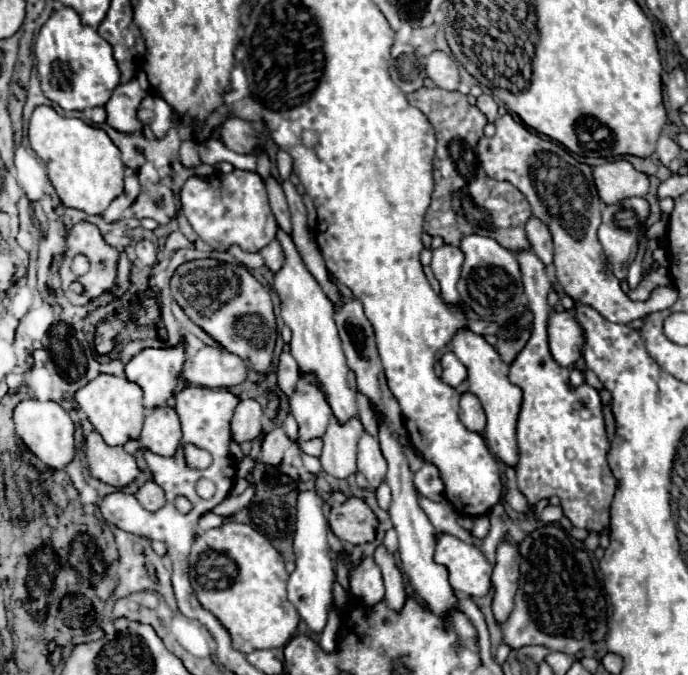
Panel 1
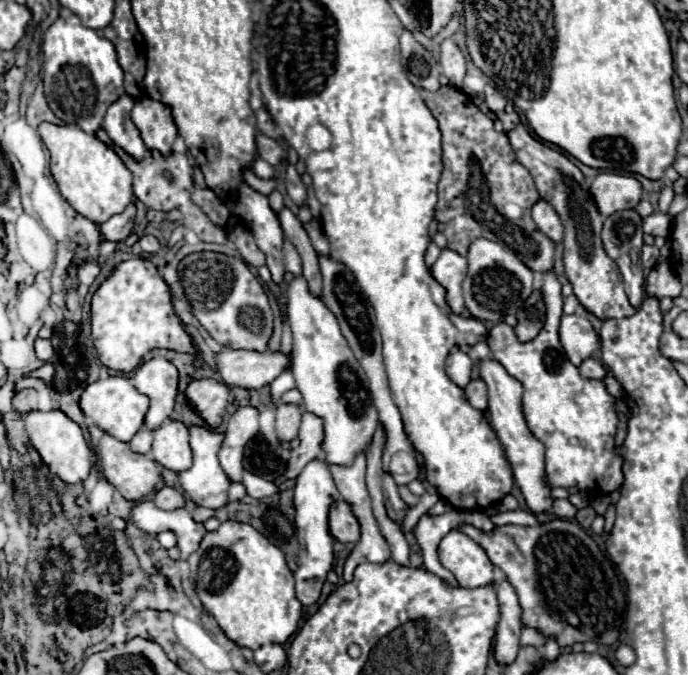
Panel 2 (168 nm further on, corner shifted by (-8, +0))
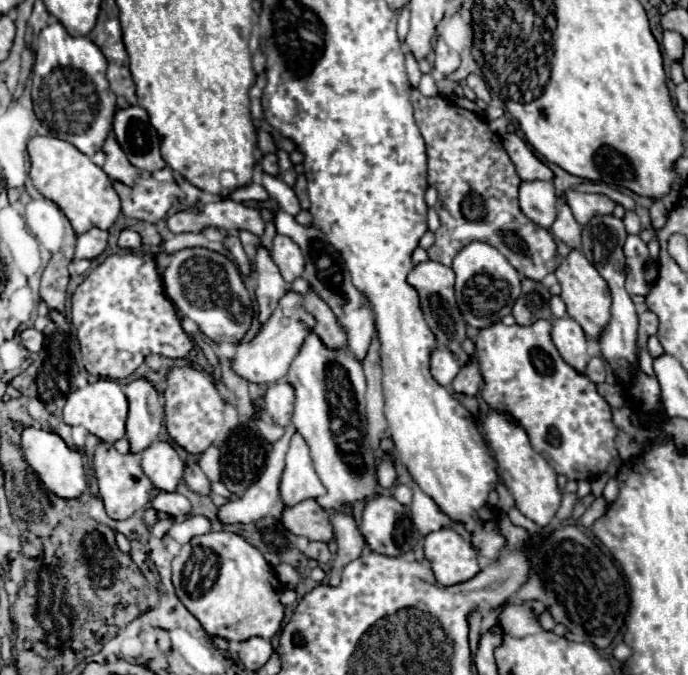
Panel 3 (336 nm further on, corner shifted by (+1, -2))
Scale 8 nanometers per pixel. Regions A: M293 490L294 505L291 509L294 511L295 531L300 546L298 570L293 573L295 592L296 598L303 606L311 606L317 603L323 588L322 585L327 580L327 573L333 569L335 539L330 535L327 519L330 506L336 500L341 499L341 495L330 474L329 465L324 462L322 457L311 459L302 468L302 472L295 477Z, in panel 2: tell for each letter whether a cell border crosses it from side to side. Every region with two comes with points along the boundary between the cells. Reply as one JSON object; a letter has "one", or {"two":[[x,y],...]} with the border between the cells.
{"A":"one"}

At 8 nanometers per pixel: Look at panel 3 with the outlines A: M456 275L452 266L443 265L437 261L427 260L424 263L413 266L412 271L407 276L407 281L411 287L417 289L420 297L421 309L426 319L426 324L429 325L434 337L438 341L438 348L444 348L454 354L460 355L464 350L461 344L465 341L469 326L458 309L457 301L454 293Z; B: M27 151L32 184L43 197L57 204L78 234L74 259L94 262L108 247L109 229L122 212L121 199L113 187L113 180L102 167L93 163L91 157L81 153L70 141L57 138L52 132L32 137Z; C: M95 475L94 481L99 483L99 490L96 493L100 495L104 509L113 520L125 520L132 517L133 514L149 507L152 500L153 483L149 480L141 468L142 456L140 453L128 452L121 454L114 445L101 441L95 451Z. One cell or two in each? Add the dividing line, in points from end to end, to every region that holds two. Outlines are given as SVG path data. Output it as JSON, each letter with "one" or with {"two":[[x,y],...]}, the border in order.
{"A":"one","B":{"two":[[108,230],[92,227],[78,234]]},"C":"one"}

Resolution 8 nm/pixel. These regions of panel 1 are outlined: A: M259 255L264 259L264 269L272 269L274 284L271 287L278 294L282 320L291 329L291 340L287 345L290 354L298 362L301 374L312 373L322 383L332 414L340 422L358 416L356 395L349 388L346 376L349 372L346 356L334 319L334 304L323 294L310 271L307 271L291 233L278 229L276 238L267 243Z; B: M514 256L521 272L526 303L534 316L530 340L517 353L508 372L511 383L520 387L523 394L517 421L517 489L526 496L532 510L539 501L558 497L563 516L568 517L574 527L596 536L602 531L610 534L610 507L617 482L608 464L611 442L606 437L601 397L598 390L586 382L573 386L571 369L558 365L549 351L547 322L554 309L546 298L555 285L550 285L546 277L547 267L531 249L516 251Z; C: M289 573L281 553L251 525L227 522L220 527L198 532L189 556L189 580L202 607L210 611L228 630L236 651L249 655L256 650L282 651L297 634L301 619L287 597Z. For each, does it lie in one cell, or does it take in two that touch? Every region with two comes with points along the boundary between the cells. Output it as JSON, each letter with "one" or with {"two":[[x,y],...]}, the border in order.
{"A":{"two":[[276,238],[282,249],[284,260],[279,269],[272,273]]},"B":"one","C":"one"}

